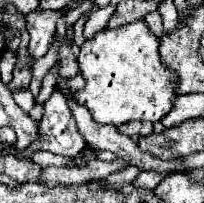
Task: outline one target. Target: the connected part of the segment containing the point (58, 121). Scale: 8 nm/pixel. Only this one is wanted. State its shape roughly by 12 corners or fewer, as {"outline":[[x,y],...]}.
{"outline":[[60,92],[44,104],[40,144],[34,150],[62,156],[78,154],[86,142],[76,130],[66,98]]}

